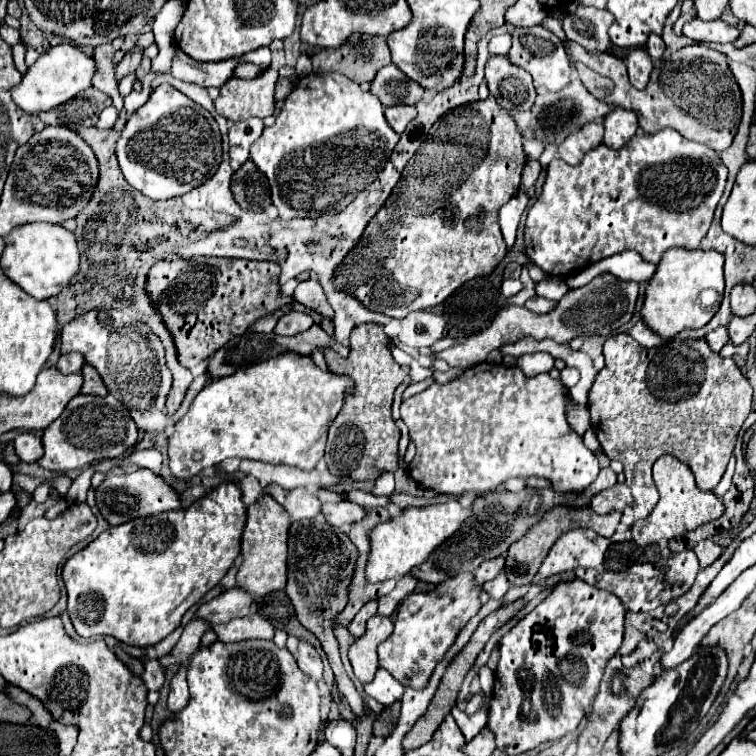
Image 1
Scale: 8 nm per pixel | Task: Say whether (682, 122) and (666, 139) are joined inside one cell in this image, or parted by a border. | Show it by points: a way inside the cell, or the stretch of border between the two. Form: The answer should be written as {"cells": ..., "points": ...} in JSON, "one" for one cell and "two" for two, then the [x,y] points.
{"cells":"two","points":[[640,131],[654,134],[663,128],[671,127],[678,131],[680,135],[686,137],[686,139],[707,145],[710,149],[720,154]]}

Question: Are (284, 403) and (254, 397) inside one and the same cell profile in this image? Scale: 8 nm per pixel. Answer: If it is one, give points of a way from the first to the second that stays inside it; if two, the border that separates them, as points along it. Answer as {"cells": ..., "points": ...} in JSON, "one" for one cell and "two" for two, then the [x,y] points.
{"cells":"one","points":[[270,400]]}

